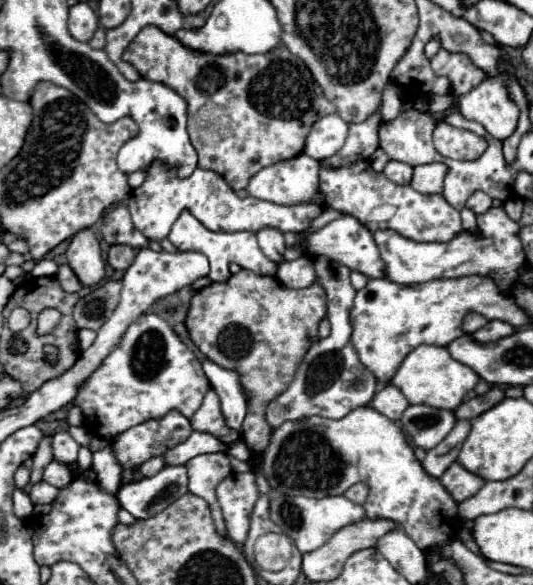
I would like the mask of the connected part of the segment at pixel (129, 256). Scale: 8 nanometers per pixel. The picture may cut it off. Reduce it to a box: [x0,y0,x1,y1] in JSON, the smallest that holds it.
[107,246,135,270]

